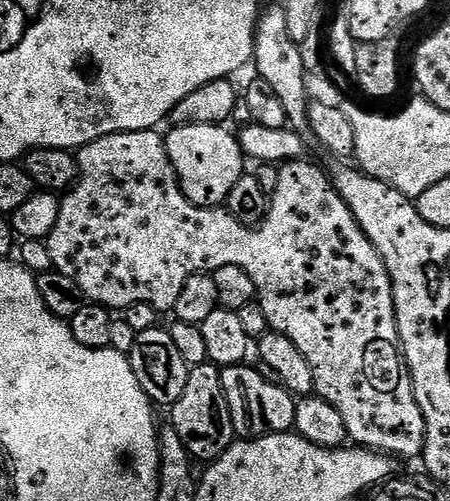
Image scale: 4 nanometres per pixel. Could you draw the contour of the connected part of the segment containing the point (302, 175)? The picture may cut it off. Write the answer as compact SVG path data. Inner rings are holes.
M150 130L107 134L95 142L84 144L82 148L76 149L77 183L60 197L59 218L56 219L55 230L51 230L47 241L54 269L67 274L67 278L74 280L81 287L81 295L85 297L86 301L102 304L103 307L110 310L123 310L132 304L149 304L161 314L173 309L179 298L179 290L183 290L187 278L198 274L212 274L223 266L239 266L247 270L247 274L251 274L251 282L255 282L256 301L262 306L268 327L272 331L291 338L291 342L295 342L295 347L302 352L303 358L307 358L307 366L311 366L316 395L322 396L327 402L331 402L331 406L335 406L335 410L339 410L339 414L343 417L343 426L347 426L349 431L349 440L354 445L380 452L390 458L420 457L425 451L425 419L419 410L419 402L415 402L413 383L401 355L401 339L397 333L393 287L387 274L387 266L379 250L375 250L375 246L363 234L359 222L355 222L343 198L334 190L332 179L327 172L316 168L313 164L308 164L308 159L305 158L286 160L277 168L278 184L271 193L269 212L260 224L256 226L246 226L236 222L213 224L209 228L209 240L201 240L203 209L195 206L181 193L181 186L177 182L177 175L169 161L162 133L159 133L160 131Z

